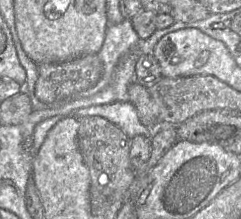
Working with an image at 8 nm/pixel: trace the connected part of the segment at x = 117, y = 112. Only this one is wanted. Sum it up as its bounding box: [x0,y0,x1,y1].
[69,101,157,139]

